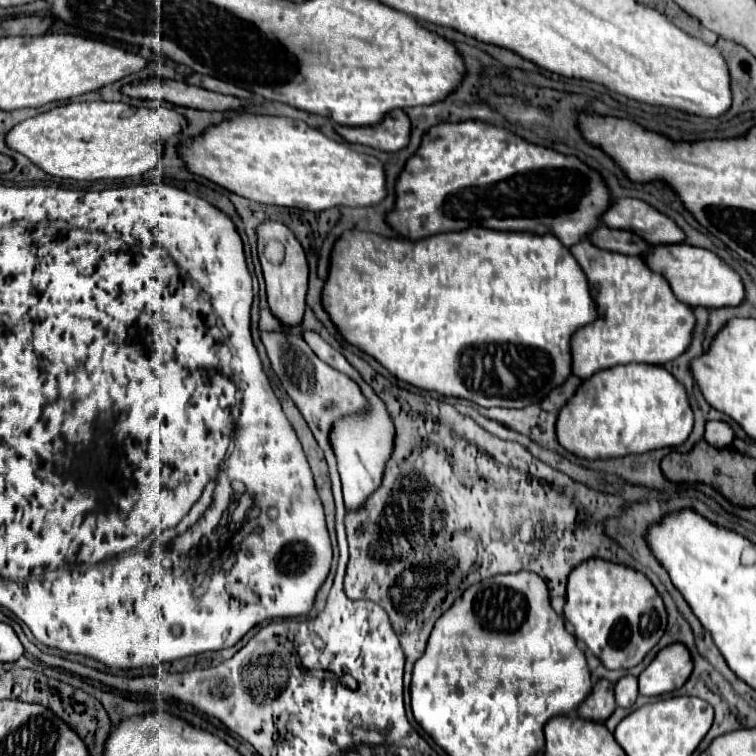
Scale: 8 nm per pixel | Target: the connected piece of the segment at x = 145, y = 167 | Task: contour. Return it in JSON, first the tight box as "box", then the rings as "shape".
{"box":[6,101,188,179],"shape":[[[82,101],[22,121],[8,133],[6,143],[54,177],[124,179],[152,171],[162,161],[168,139],[182,133],[186,125],[188,117],[168,107],[132,109],[126,103]]]}

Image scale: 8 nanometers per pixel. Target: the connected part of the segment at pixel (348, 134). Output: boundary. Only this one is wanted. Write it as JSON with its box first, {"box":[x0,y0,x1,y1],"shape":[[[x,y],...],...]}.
{"box":[336,109,410,151],"shape":[[[396,109],[396,113],[390,113],[384,123],[374,127],[342,127],[336,125],[336,131],[348,141],[348,143],[360,143],[368,145],[380,151],[400,151],[410,143],[410,117]]]}

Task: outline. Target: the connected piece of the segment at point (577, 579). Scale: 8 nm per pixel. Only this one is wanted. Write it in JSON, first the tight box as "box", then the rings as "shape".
{"box":[564,559,666,669],"shape":[[[588,559],[570,573],[564,617],[606,669],[638,665],[666,629],[666,609],[654,585],[642,573],[604,559]]]}

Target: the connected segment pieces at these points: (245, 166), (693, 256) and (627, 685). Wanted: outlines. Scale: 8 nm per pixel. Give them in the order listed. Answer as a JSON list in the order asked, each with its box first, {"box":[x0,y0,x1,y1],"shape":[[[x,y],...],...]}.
[{"box":[182,113,386,211],"shape":[[[242,113],[230,121],[210,127],[202,137],[184,147],[182,157],[188,169],[212,183],[256,203],[284,205],[304,211],[324,211],[332,207],[372,207],[386,197],[386,167],[372,155],[356,153],[344,143],[328,139],[322,131],[308,127],[304,121],[288,117],[268,117]]]},{"box":[644,243,746,307],"shape":[[[688,243],[680,245],[656,245],[652,247],[652,253],[644,257],[648,265],[654,265],[654,269],[660,269],[664,277],[668,277],[668,283],[672,285],[672,291],[680,301],[692,305],[692,307],[738,307],[746,299],[746,289],[742,283],[742,277],[716,253],[694,247]]]},{"box":[614,675,638,707],"shape":[[[624,675],[614,685],[614,697],[616,697],[618,707],[632,707],[638,697],[638,679],[632,675]]]}]

